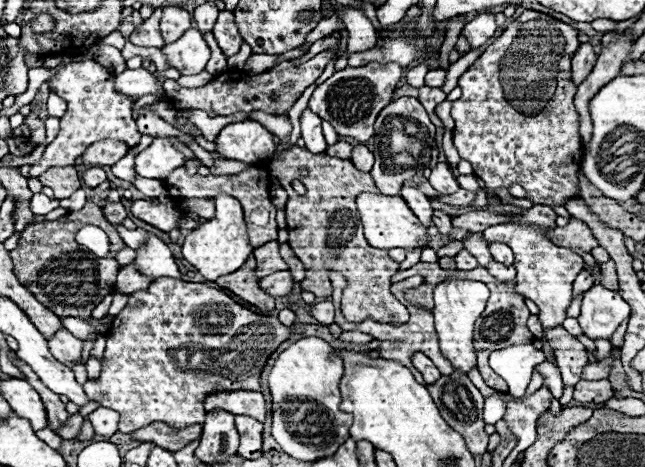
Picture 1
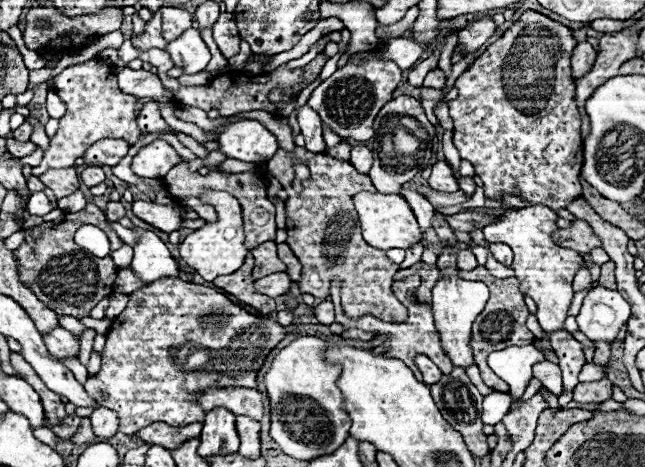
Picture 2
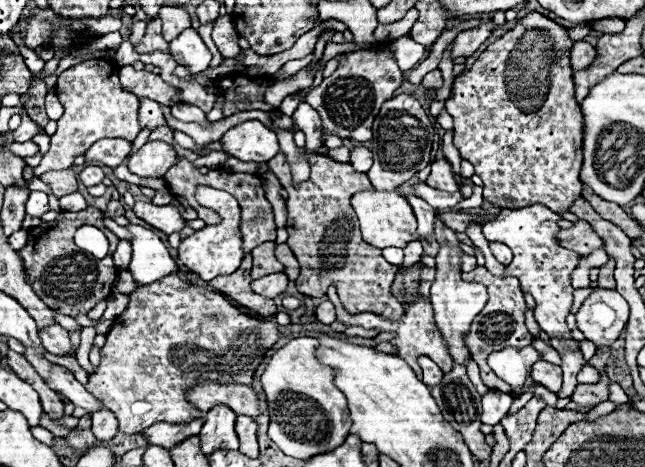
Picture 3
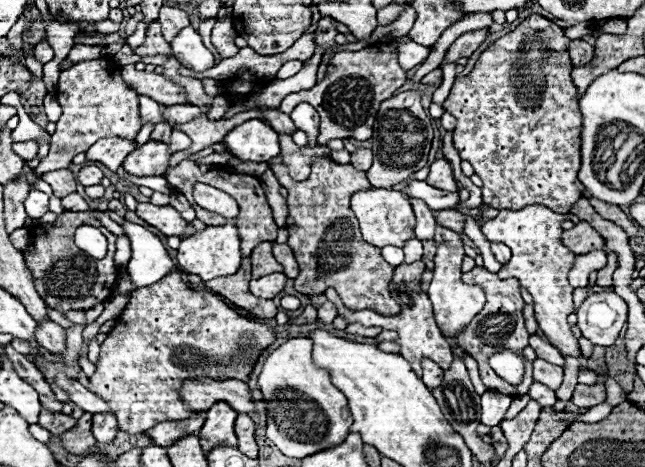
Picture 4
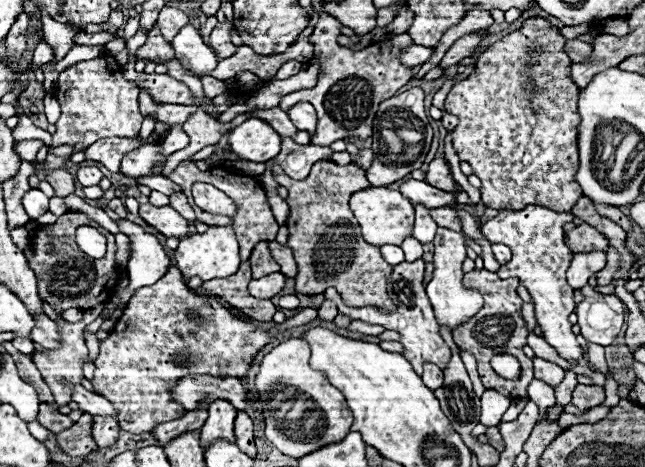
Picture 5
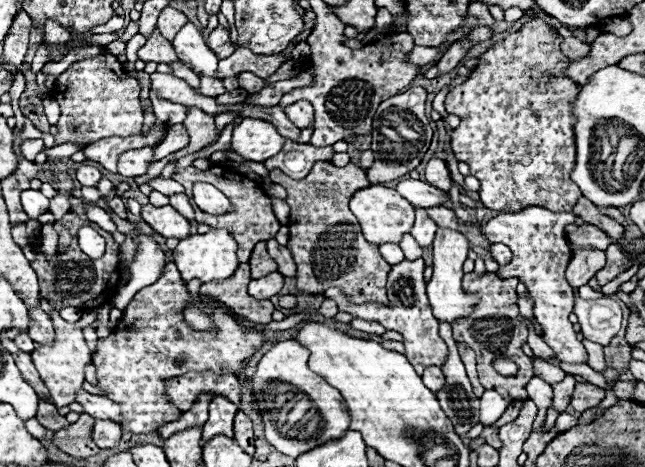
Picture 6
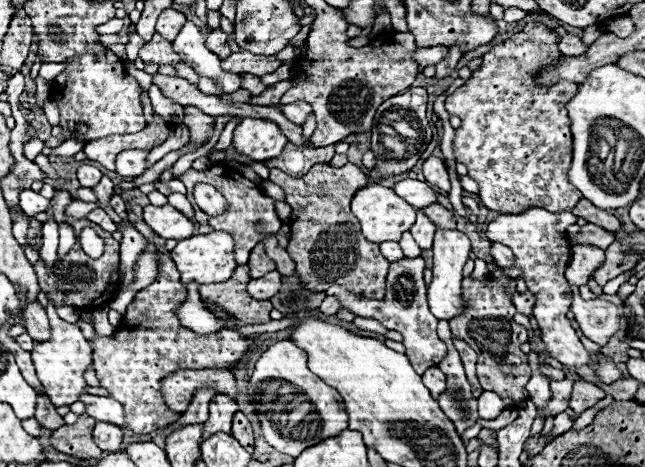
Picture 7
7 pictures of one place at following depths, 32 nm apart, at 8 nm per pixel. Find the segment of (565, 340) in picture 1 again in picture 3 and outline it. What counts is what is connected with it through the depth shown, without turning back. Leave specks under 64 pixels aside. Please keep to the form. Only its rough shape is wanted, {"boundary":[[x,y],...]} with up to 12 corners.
{"boundary":[[552,340],[552,346],[562,356],[564,382],[558,398],[572,396],[578,380],[576,374],[584,366],[582,352],[570,352],[562,342]]}

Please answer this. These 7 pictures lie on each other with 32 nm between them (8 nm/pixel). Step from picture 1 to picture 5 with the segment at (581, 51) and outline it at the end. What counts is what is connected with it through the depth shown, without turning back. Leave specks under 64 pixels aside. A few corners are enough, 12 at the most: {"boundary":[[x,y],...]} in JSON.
{"boundary":[[578,38],[566,40],[572,62],[590,58],[592,46]]}

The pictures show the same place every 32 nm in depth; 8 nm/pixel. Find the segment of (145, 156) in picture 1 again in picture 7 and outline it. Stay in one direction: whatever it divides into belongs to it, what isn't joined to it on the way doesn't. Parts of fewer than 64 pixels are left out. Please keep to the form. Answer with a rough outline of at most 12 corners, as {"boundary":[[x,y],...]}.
{"boundary":[[124,150],[116,156],[120,176],[146,170],[146,150]]}

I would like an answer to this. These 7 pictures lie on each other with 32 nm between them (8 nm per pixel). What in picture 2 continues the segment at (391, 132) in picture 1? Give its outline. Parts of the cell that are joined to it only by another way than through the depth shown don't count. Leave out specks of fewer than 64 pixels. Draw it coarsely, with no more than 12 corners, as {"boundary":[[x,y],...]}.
{"boundary":[[412,96],[374,122],[378,192],[398,192],[430,164],[434,126]]}

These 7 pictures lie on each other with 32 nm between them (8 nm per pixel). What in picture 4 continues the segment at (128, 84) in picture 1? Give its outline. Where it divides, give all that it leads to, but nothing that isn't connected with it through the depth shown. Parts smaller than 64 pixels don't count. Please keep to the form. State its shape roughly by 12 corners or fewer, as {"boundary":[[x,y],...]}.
{"boundary":[[122,66],[124,82],[134,84],[164,106],[188,104],[184,88],[162,74]]}

